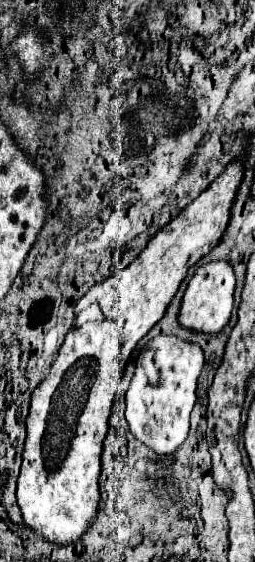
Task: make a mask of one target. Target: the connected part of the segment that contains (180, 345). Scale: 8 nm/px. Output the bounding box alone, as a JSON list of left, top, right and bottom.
[127,336,205,456]

